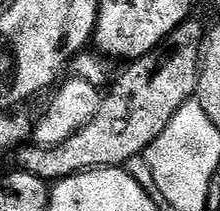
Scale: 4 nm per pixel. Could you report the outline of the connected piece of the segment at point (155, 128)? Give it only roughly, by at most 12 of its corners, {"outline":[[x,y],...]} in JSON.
{"outline":[[190,18],[134,60],[83,130],[25,146],[47,182],[140,157],[197,94],[203,28]]}

